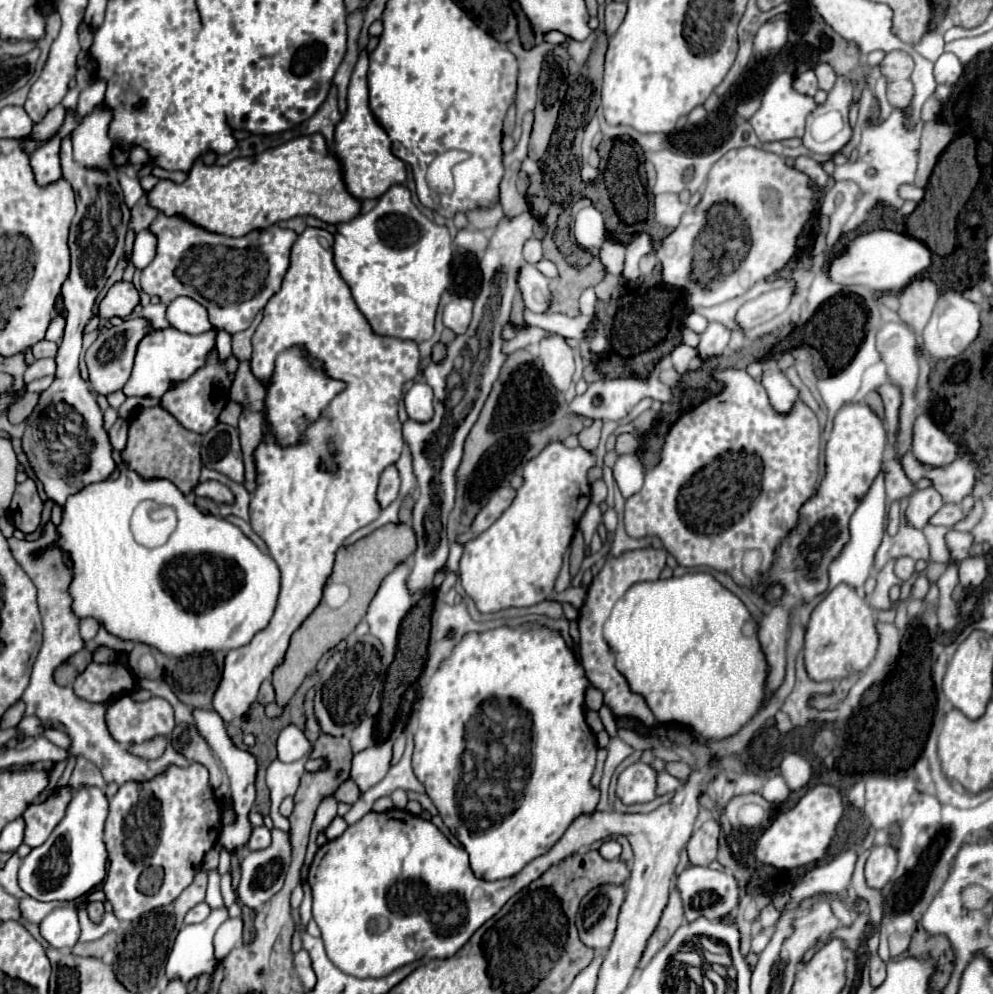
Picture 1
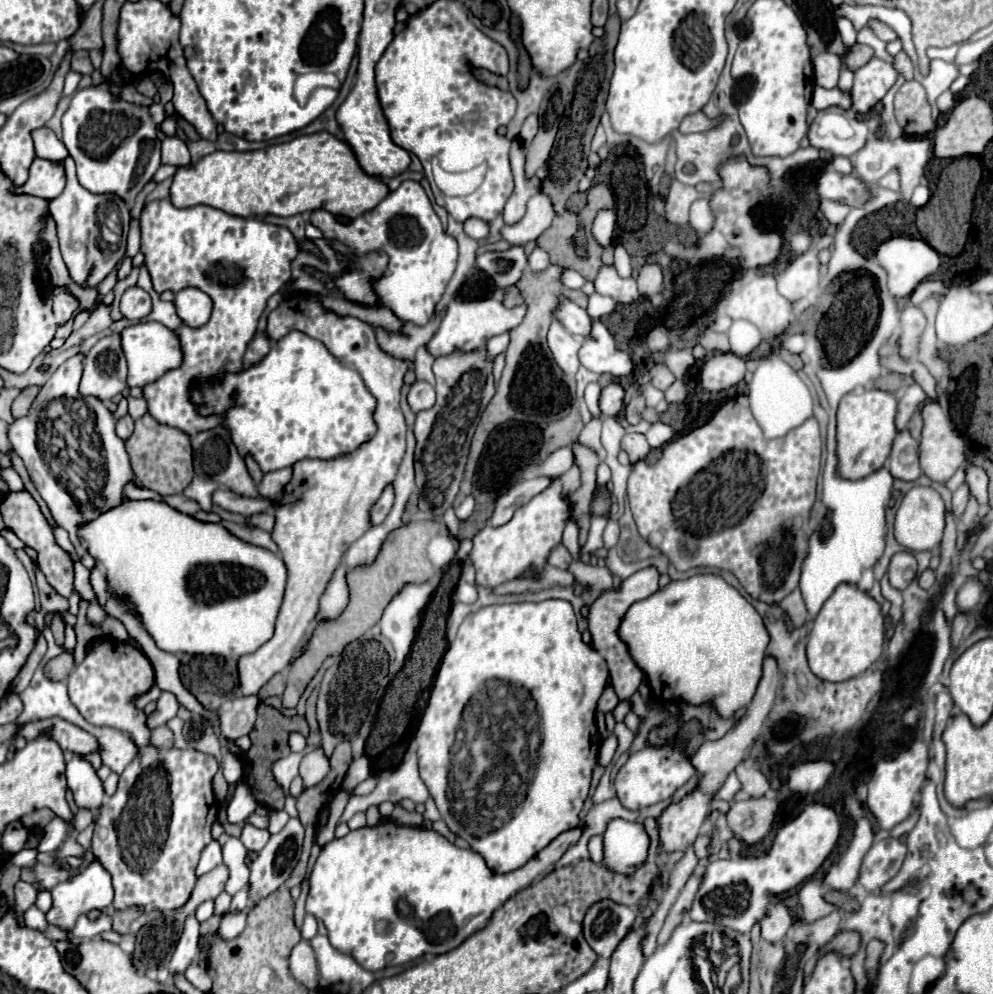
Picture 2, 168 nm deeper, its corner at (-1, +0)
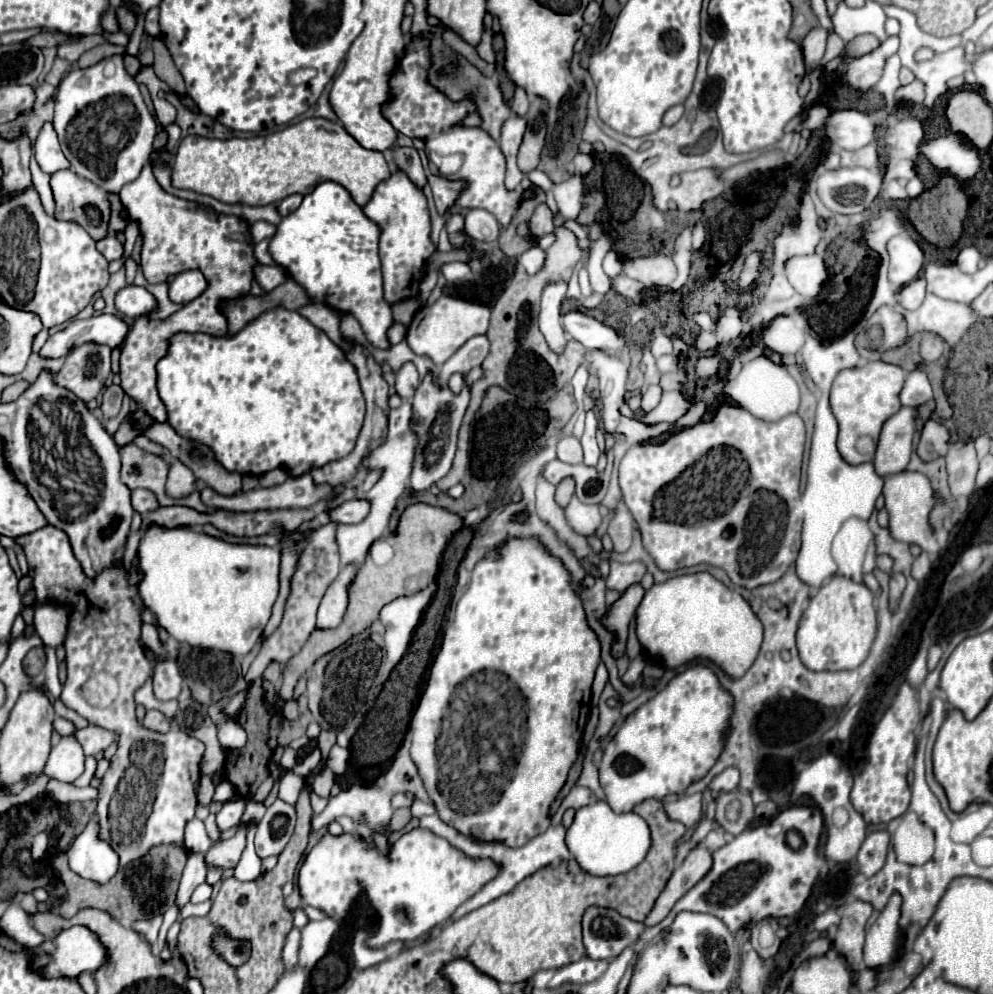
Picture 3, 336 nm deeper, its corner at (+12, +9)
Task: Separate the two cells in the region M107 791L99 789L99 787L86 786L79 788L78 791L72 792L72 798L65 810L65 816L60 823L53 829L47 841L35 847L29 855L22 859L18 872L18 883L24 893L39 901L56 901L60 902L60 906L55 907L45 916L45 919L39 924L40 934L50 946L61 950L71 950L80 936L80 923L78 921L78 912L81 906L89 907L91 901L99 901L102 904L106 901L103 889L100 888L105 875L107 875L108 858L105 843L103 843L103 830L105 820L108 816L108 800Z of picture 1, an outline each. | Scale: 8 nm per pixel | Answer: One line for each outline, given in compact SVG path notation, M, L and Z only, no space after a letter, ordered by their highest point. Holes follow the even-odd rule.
M86 786L72 792L65 816L47 841L22 859L18 883L24 893L39 901L75 902L98 888L107 875L108 858L103 830L108 816L107 791Z
M98 887L75 902L61 903L45 916L39 924L40 934L50 946L61 950L71 950L80 936L78 912L81 906L89 907L91 901L106 901L103 889Z

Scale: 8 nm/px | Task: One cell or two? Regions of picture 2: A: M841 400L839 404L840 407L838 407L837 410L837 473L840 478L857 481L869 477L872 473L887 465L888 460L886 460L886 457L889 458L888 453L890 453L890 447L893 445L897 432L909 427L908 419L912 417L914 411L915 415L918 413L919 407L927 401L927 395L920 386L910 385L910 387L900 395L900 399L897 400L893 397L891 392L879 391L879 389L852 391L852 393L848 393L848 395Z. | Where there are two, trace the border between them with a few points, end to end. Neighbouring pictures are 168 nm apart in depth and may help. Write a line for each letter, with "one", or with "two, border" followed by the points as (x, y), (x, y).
A: two, border (897, 400), (894, 415), (894, 425), (897, 431)

